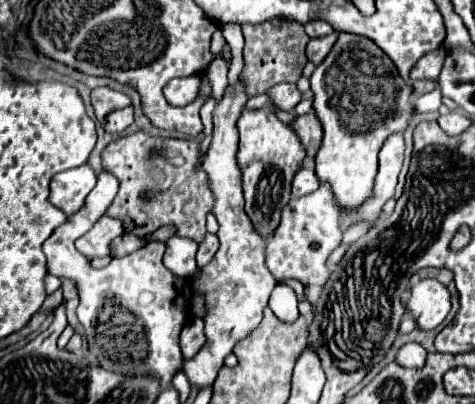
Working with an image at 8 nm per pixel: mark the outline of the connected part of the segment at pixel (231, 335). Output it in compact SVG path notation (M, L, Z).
M240 78L234 86L226 86L222 100L214 108L214 136L204 160L204 170L208 172L210 188L216 196L216 206L212 212L220 224L220 230L218 230L220 250L216 252L212 262L204 266L200 274L192 280L194 292L202 294L204 298L202 320L204 320L206 344L192 360L184 364L184 370L188 380L200 388L214 382L214 378L218 376L218 370L224 366L224 358L232 352L236 342L246 338L246 334L250 334L250 330L254 330L260 324L264 316L264 308L268 306L270 292L276 286L276 280L270 276L264 264L264 240L252 226L248 214L244 212L242 176L236 164L236 150L238 150L236 120L244 112L246 102L248 102L248 94Z

